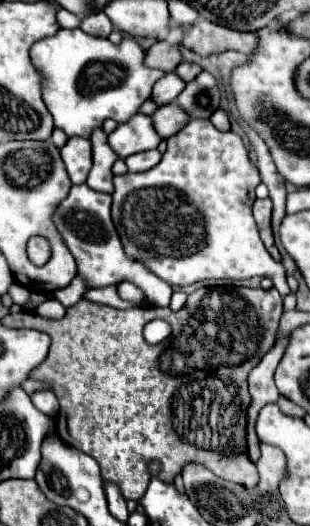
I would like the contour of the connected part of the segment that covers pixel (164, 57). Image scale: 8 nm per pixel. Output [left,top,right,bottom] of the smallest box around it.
[145,42,181,72]

